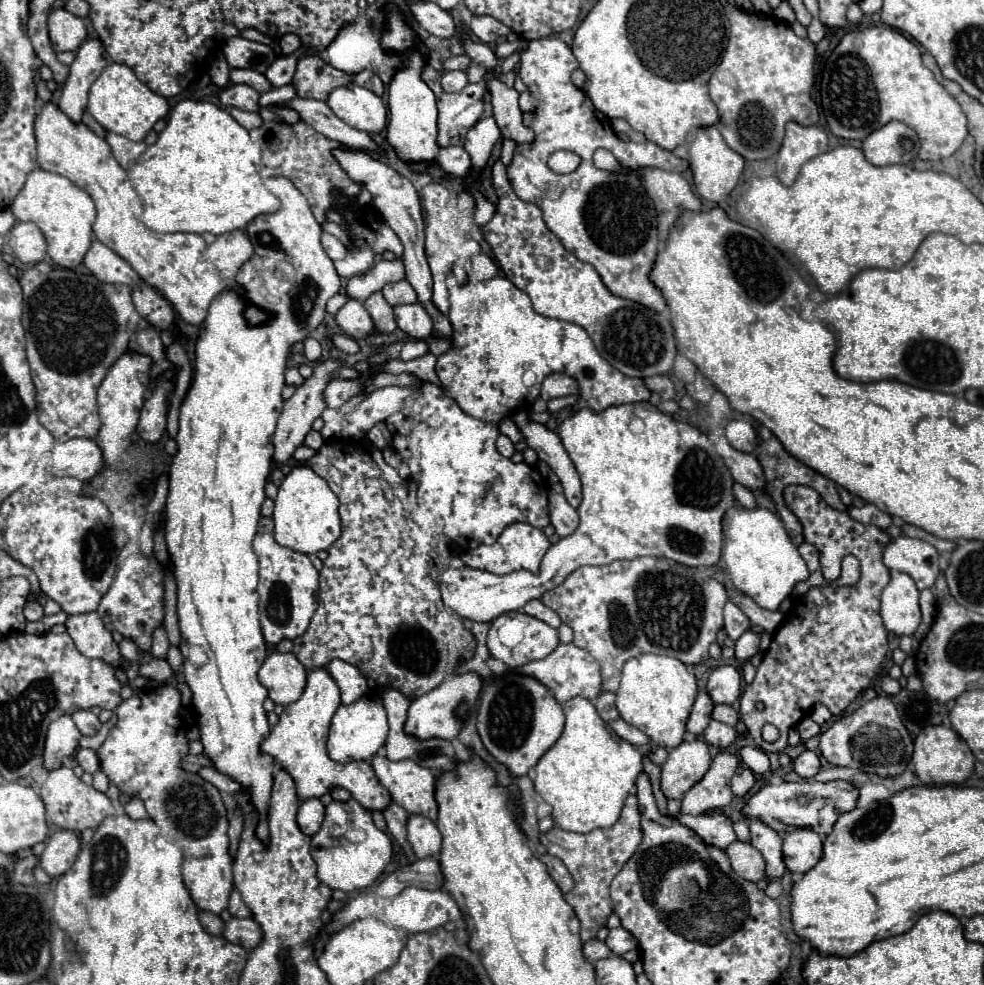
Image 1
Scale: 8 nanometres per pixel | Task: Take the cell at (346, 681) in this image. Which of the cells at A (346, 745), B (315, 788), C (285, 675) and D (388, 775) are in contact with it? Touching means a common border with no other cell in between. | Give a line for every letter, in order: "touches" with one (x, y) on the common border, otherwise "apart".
A: touches (355, 700)
B: touches (335, 684)
C: apart
D: apart

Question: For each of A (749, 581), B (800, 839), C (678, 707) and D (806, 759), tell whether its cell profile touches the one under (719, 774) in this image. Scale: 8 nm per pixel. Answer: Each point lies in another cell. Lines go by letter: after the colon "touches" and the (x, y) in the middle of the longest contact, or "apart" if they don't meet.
A: apart
B: apart
C: apart
D: apart

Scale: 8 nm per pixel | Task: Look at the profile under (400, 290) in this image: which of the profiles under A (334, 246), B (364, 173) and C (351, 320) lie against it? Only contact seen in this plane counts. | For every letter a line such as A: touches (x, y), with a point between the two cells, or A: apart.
A: apart
B: touches (413, 288)
C: apart

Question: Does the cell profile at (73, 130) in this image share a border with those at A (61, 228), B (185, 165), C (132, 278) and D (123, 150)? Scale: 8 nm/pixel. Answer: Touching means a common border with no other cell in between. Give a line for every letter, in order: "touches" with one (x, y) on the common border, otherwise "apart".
A: touches (77, 186)
B: touches (143, 210)
C: touches (123, 260)
D: touches (113, 155)

